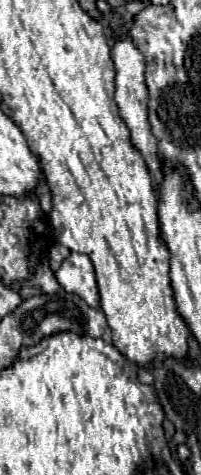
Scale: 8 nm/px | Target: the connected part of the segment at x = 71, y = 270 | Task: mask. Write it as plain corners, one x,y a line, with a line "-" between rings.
72,252
56,270
56,280
66,292
80,296
90,308
100,308
94,266
86,254

